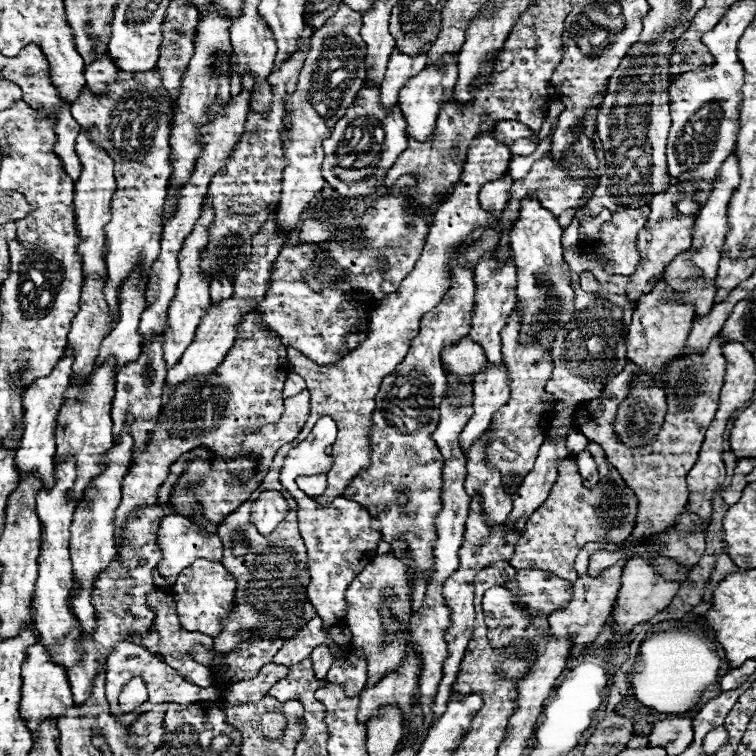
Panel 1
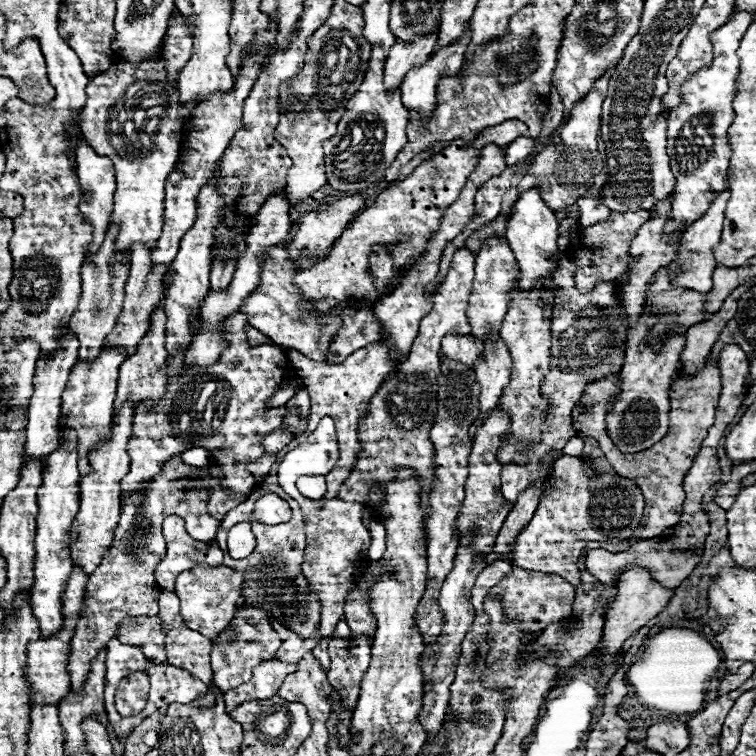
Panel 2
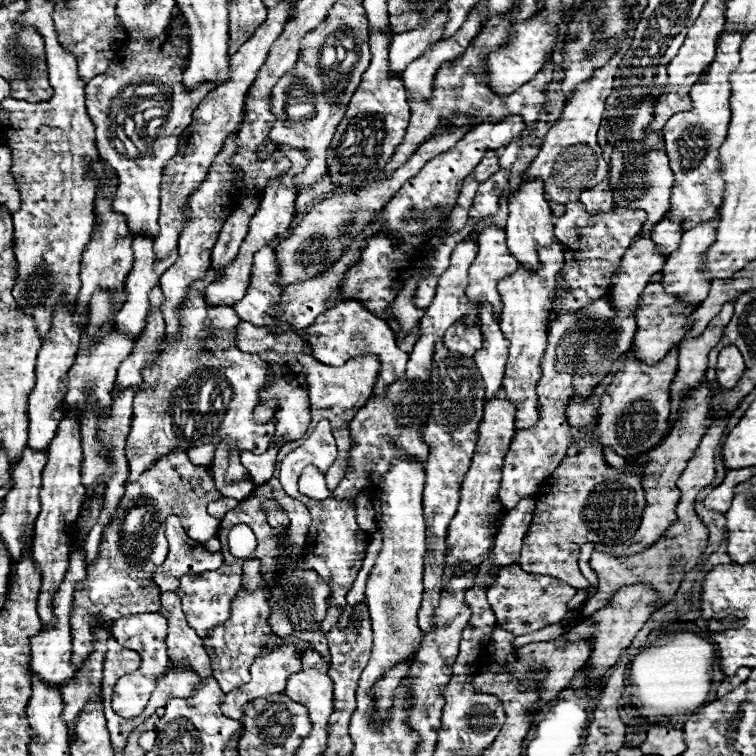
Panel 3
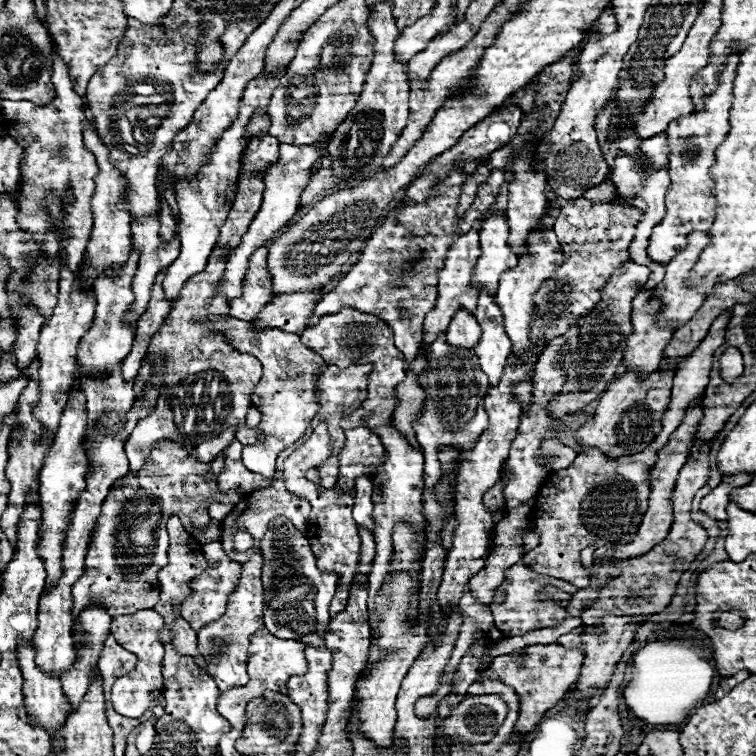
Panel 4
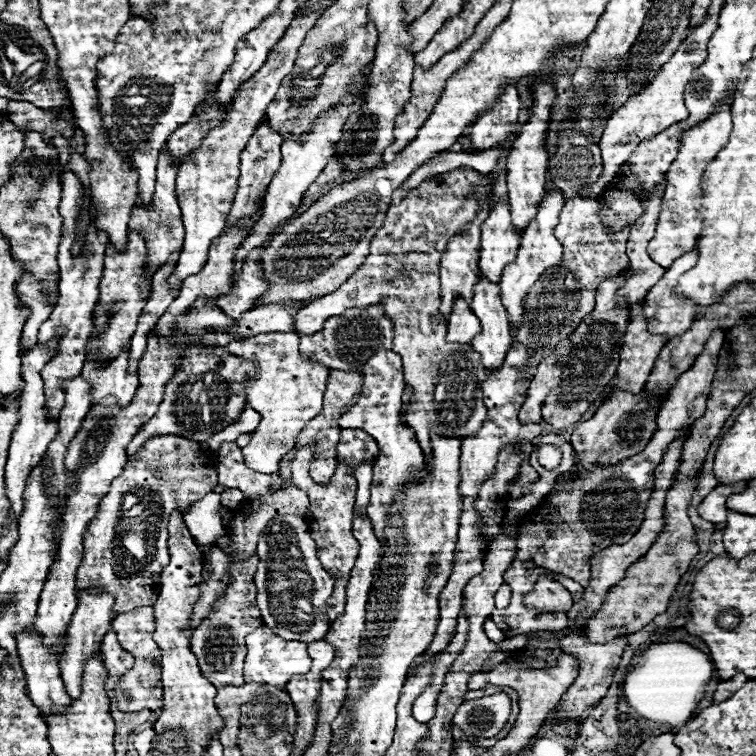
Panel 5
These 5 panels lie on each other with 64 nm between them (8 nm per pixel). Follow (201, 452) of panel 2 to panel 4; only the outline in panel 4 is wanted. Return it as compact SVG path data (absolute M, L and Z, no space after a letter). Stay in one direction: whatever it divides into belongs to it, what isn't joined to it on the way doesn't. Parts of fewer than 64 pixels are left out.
M228 428L224 434L212 438L210 442L202 442L196 446L198 450L198 458L202 462L212 462L232 440L234 440L234 434L236 434L236 428Z

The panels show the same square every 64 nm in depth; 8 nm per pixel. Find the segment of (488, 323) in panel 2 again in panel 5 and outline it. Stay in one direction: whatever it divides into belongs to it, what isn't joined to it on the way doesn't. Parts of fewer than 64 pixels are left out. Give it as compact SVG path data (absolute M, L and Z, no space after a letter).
M500 200L492 206L490 216L484 220L482 228L482 250L480 250L480 272L496 282L502 276L506 264L514 262L518 252L520 234L510 220L508 200Z

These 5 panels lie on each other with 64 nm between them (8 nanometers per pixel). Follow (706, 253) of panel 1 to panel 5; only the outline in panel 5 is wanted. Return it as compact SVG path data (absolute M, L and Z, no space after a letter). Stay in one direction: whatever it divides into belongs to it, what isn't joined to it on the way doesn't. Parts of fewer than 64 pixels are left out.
M696 250L680 256L662 276L662 280L658 284L654 284L654 288L646 294L644 298L644 318L648 320L648 332L656 334L656 336L664 336L666 342L680 336L680 332L686 332L692 326L692 314L696 310L696 304L692 304L692 300L684 300L680 296L674 294L674 286L678 284L678 276L682 276L684 272L688 272L692 266L696 264Z

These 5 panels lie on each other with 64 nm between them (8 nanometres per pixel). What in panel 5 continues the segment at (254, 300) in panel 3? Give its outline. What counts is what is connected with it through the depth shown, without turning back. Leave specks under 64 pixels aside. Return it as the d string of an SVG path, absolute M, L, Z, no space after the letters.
M256 248L250 252L248 260L244 260L240 280L232 280L230 292L220 296L220 300L216 300L218 308L224 310L230 318L240 318L244 312L252 310L254 300L268 290L268 284L264 282L262 270L258 266L260 252L262 248Z

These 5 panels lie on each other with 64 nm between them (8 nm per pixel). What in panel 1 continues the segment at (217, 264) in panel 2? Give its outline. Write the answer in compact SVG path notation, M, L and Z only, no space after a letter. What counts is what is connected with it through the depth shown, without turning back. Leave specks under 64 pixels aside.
M224 276L220 280L212 280L210 296L212 296L212 302L220 302L224 298L230 298L232 296L232 280L230 280L230 276Z

